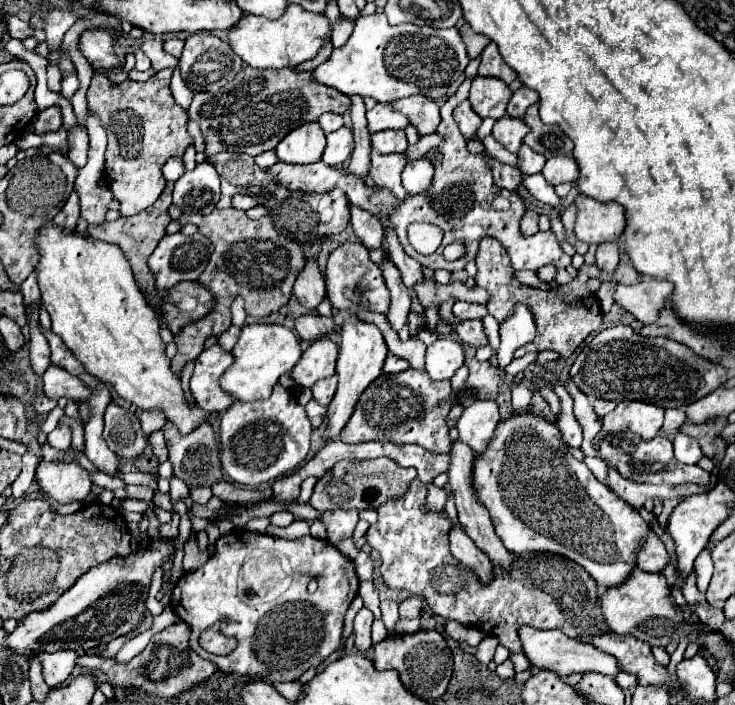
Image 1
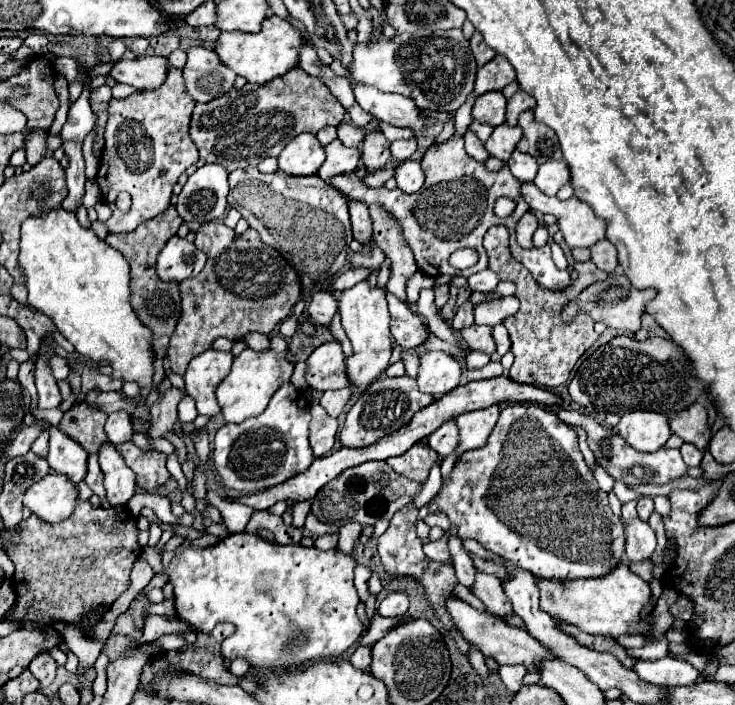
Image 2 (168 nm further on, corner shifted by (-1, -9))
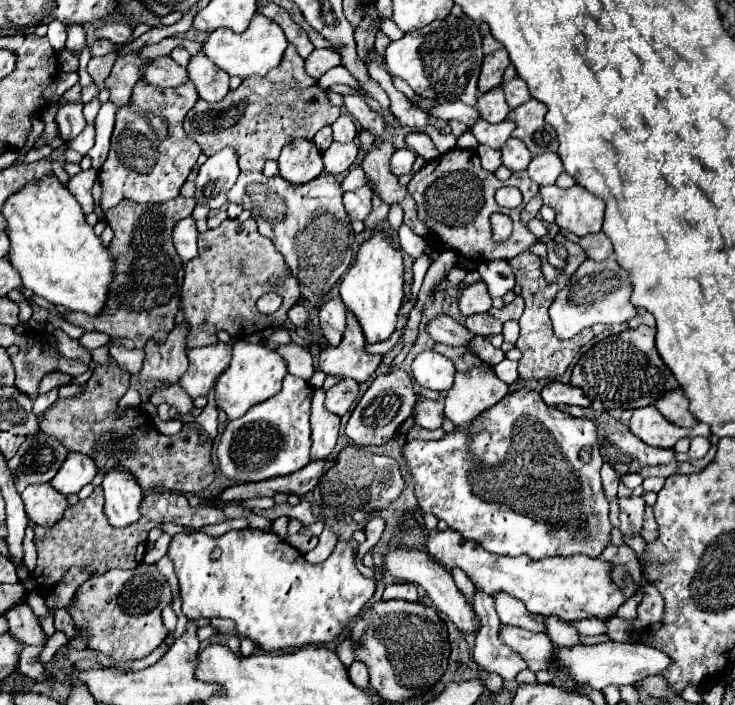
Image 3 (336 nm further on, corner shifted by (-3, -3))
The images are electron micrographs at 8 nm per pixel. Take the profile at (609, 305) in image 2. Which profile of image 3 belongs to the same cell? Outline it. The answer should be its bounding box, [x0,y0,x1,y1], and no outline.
[550,257,636,339]

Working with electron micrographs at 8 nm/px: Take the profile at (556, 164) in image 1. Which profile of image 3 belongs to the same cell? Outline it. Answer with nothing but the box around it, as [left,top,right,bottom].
[528,153,564,185]

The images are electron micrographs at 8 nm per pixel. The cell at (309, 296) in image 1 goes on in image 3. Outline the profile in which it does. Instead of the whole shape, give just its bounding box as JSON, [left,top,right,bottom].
[320,297,346,345]

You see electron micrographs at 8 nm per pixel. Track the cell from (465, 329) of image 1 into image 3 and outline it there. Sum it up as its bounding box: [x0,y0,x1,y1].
[466,313,502,335]

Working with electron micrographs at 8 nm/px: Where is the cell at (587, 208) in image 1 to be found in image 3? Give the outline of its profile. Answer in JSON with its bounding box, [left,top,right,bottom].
[540,185,604,237]

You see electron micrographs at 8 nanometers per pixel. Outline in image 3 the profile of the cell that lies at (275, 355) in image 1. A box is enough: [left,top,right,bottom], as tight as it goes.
[214,339,288,419]

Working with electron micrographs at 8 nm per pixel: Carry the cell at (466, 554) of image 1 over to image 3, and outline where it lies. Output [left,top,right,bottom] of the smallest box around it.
[494,593,544,633]

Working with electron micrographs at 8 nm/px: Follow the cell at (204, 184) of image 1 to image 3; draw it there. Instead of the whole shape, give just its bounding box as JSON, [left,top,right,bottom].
[196,149,238,209]

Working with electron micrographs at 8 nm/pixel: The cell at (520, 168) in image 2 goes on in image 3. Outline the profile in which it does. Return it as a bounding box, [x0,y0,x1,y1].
[500,139,532,171]

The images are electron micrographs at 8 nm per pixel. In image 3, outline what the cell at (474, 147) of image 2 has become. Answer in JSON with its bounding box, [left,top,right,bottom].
[476,145,502,173]

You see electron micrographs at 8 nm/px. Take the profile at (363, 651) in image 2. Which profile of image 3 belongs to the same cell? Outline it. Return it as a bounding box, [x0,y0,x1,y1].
[348,661,370,689]

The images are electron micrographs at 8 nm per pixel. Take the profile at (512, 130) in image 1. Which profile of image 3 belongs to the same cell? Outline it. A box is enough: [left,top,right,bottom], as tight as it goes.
[472,119,514,149]

